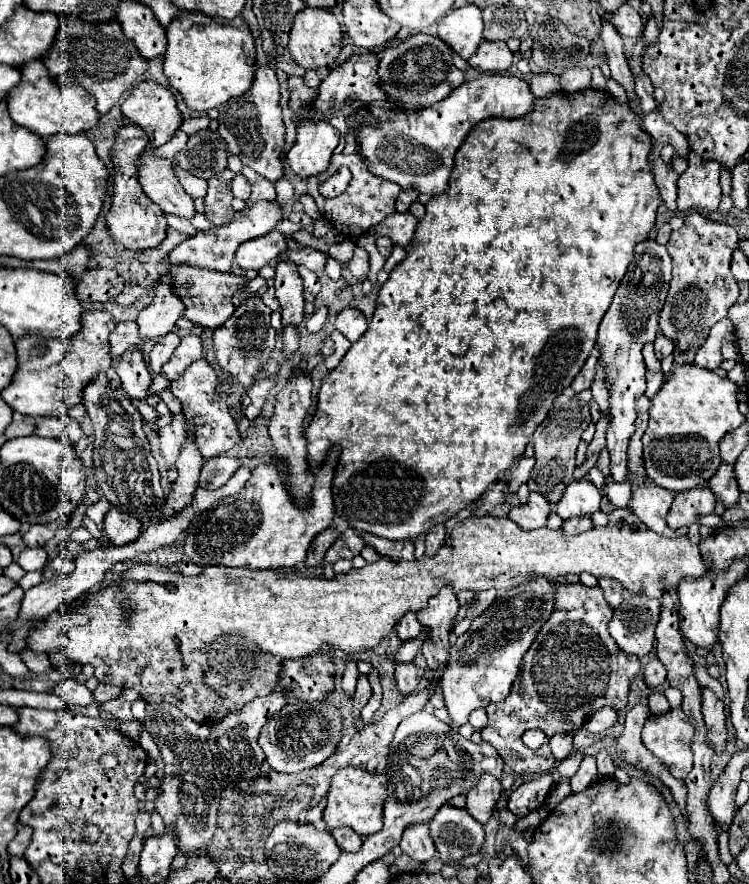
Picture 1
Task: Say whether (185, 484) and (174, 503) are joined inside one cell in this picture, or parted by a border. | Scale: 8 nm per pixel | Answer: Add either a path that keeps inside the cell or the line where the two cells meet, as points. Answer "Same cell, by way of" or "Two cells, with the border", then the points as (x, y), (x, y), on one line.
Same cell, by way of (178, 494)

